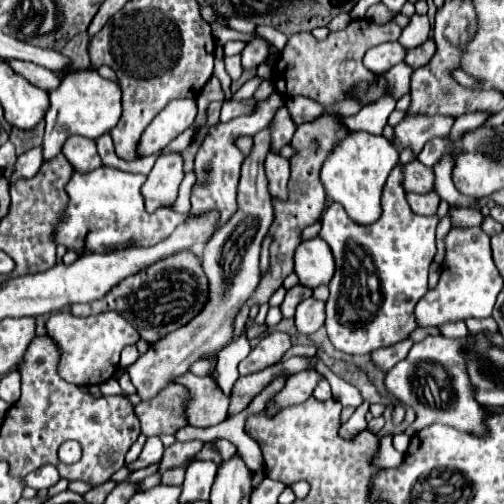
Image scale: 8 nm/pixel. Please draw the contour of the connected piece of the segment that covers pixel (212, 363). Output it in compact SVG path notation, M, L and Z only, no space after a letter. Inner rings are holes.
M210 356L206 360L198 360L196 364L192 364L190 372L196 374L196 376L210 376L216 370L216 362L218 362L216 356Z

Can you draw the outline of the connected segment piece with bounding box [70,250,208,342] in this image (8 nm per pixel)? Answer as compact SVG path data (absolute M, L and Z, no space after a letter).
M184 250L164 260L158 260L156 264L140 270L138 274L128 276L128 280L116 284L116 288L112 288L112 292L108 292L104 300L94 300L92 304L72 304L70 312L74 316L90 316L116 310L138 330L140 338L152 342L192 320L204 306L206 294L208 280L202 272L200 256L194 256L190 250Z

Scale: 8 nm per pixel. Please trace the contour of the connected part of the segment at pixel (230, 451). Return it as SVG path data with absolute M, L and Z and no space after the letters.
M226 439L215 440L214 445L224 460L229 460L237 452L237 448Z

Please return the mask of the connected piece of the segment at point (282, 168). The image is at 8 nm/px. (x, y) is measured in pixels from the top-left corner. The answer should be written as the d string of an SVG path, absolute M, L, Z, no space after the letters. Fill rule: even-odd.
M268 152L266 160L264 160L264 168L266 168L268 182L270 182L268 184L270 194L284 200L284 196L286 196L286 182L288 182L288 176L290 176L288 160L278 156L278 154L274 154L274 152Z

